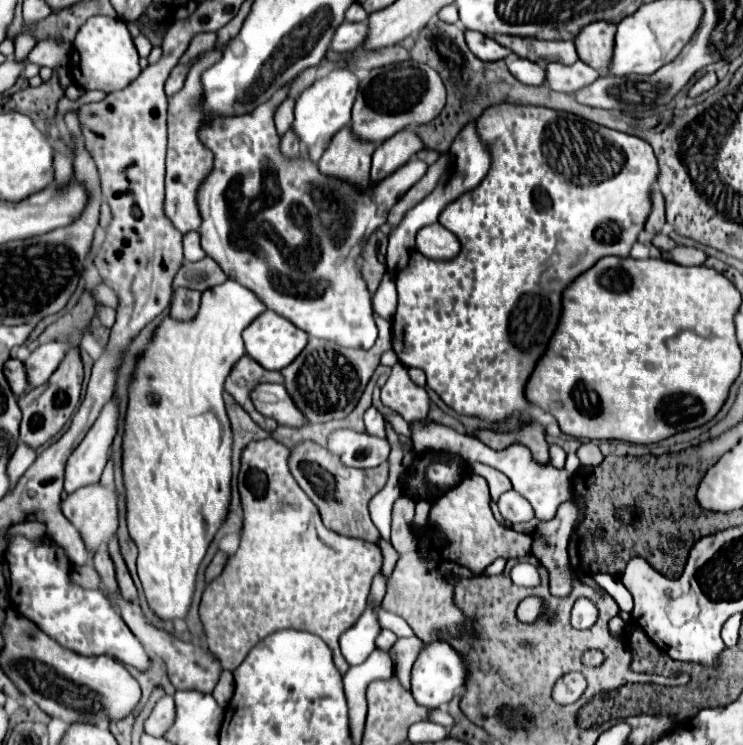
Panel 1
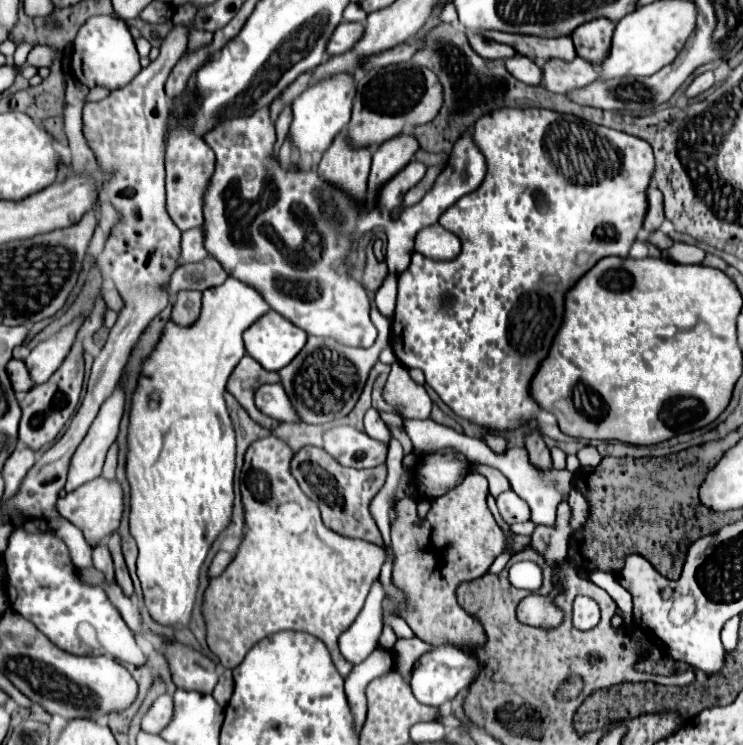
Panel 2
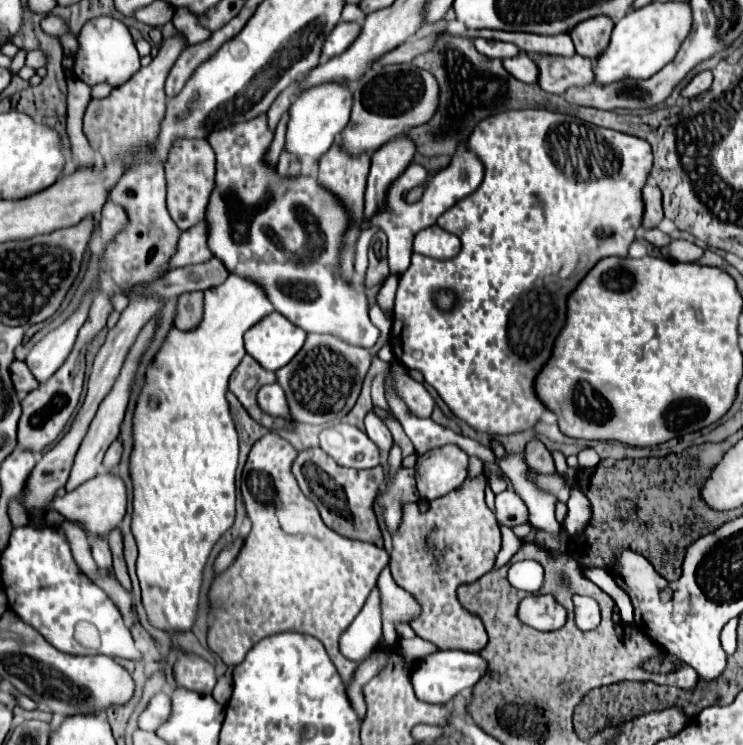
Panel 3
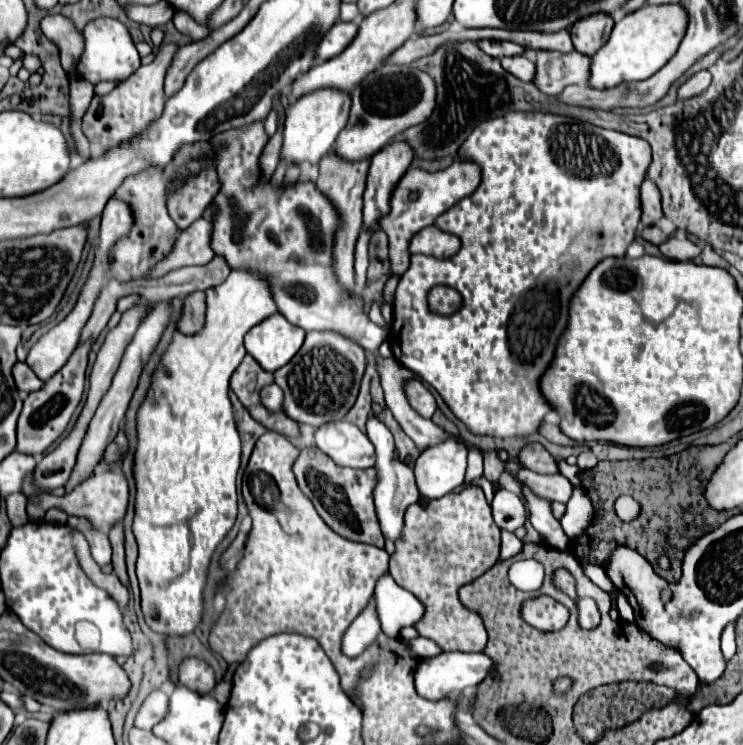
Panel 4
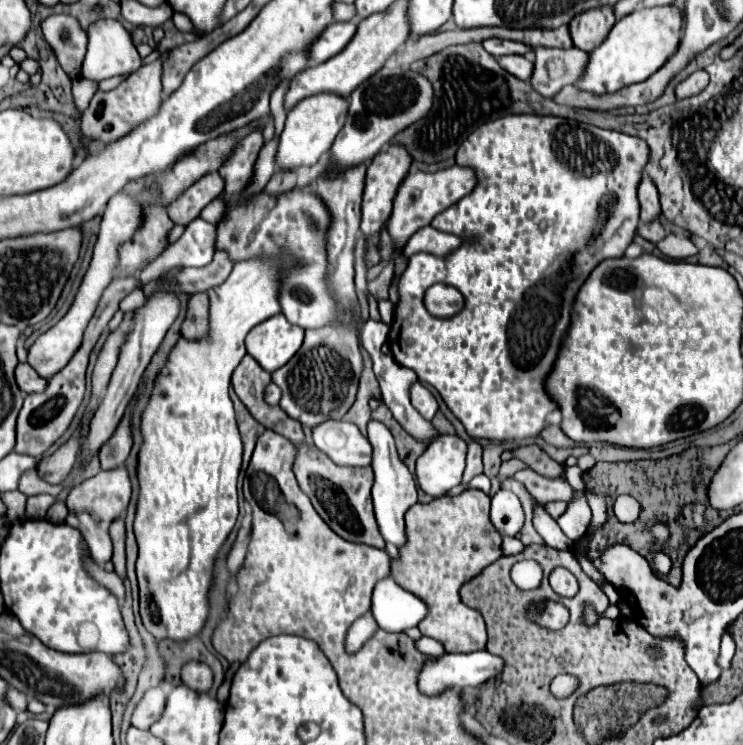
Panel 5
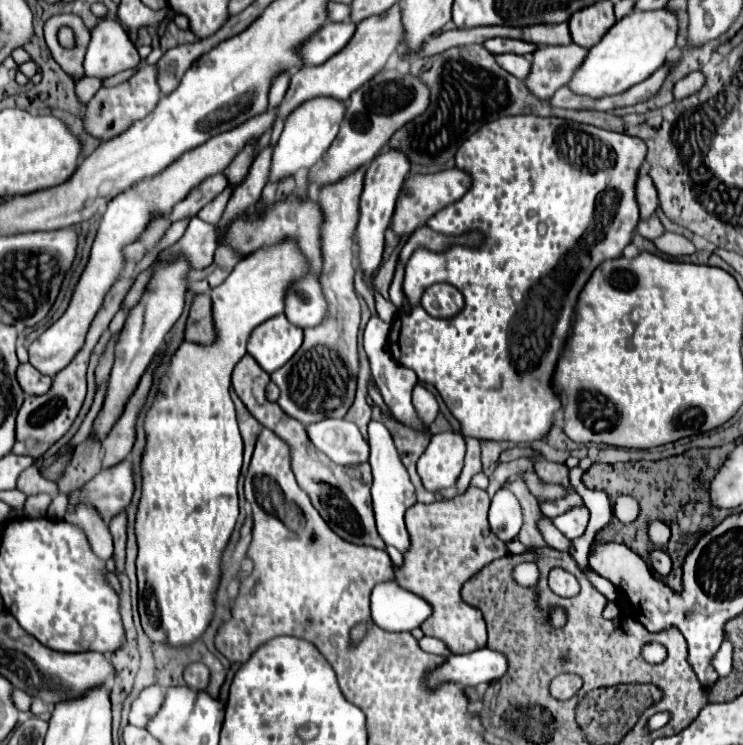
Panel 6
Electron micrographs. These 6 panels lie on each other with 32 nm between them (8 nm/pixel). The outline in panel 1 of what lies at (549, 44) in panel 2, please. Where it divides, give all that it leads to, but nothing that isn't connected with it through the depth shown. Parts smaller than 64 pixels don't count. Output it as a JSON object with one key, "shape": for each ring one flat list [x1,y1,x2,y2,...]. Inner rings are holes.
{"shape":[[492,36,498,44,508,46,514,54,520,58,528,58,536,64,544,62,562,62,562,64,572,64,578,60,574,42,570,40,536,40,536,38,522,38,522,36]]}

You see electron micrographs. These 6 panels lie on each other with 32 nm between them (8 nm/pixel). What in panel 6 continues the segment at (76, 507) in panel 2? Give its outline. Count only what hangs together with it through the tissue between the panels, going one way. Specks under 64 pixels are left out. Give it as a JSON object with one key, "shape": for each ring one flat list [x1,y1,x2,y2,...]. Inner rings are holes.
{"shape":[[122,460,112,468,104,468,94,480,90,480,82,490,70,494,72,502,88,502,102,516,120,514,132,500,134,494,134,472,132,462]]}

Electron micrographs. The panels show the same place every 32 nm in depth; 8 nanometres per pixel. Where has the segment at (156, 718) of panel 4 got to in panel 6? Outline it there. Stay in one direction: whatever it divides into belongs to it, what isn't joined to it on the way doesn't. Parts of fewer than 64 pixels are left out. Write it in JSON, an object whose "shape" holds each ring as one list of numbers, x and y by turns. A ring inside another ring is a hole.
{"shape":[[148,686,148,688,144,688,136,696,136,700,132,702,132,706,130,706,128,722,132,726,144,728,146,722,158,712,158,708,162,704,162,698,164,698,164,690,160,686]]}

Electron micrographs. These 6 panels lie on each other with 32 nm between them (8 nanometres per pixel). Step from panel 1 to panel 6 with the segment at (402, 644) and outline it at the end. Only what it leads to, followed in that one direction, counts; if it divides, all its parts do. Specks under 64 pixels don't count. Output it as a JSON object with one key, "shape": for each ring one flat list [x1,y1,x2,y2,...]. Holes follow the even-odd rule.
{"shape":[[424,636,420,642,420,648,430,652,430,654,440,654,440,656,450,656,452,652,448,652,448,646,442,642,442,640,436,640,436,638,428,638]]}

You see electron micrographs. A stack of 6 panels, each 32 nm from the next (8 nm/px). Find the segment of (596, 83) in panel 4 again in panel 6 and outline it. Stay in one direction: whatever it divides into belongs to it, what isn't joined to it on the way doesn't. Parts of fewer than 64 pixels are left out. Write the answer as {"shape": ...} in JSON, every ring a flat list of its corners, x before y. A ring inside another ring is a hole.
{"shape":[[670,10,656,12,630,12,616,22,602,40,588,50,580,68,570,76,568,88,578,96,604,98,626,92,630,86,652,76,666,60,668,52,676,46,676,16]]}

